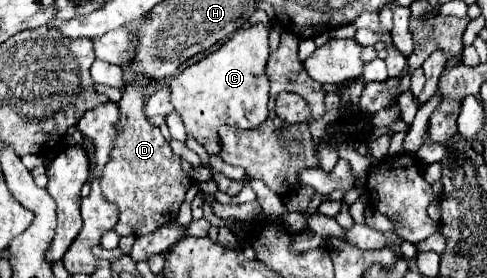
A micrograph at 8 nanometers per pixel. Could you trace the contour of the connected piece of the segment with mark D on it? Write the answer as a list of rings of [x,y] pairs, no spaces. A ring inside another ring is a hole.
[[[140,80],[126,84],[122,100],[118,102],[122,114],[122,138],[110,154],[110,162],[102,174],[102,194],[120,208],[120,220],[116,232],[120,236],[144,236],[152,234],[160,226],[174,222],[184,202],[184,194],[190,188],[190,178],[180,168],[180,156],[176,156],[164,140],[160,128],[152,126],[144,114],[146,88]]]

